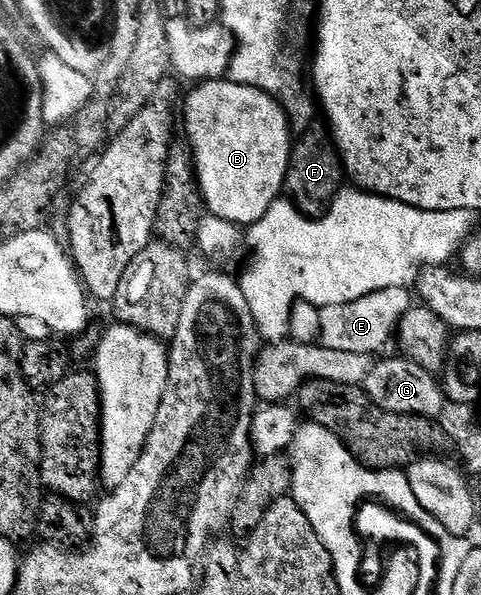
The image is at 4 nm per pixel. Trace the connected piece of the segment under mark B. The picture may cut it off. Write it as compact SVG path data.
M228 77L207 79L194 87L197 88L185 99L185 135L189 138L187 147L192 154L199 195L201 191L209 210L206 212L212 218L248 228L257 223L282 194L291 154L290 120L274 96L254 87L232 83Z

